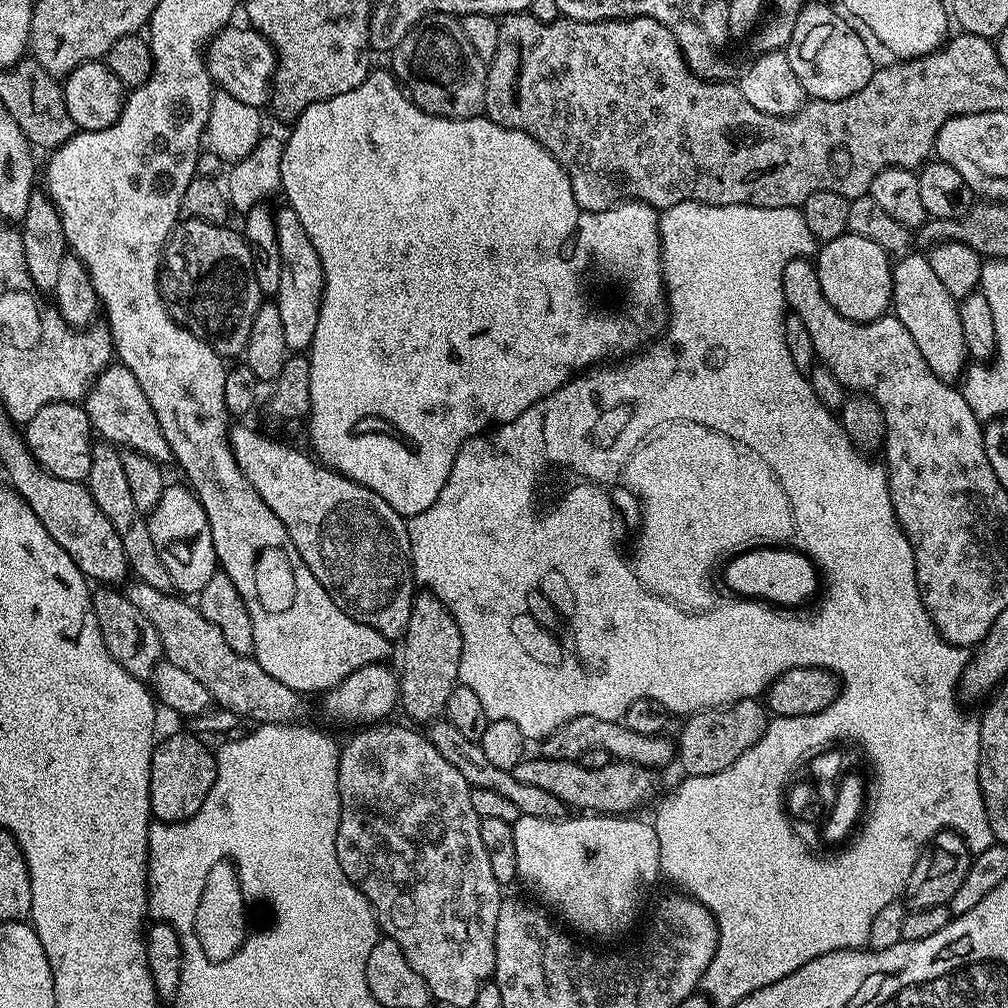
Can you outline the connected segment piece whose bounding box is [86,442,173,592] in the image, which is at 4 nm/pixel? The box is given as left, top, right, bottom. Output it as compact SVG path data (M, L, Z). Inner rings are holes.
M98 442L93 445L90 474L86 483L98 508L106 514L106 518L109 518L111 525L118 533L118 538L122 541L122 550L128 563L129 573L139 583L154 586L154 590L172 592L172 579L166 570L166 565L162 563L162 557L158 555L158 550L154 546L148 519L145 513L138 510L134 498L131 497L130 484L122 467L121 453L111 443Z

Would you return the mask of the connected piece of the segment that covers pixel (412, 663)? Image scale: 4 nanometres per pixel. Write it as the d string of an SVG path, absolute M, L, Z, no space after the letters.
M424 590L413 599L408 629L406 629L402 637L402 645L403 644L404 669L401 667L398 672L400 688L406 688L406 692L414 692L414 702L420 702L420 708L436 710L436 717L443 717L446 702L460 679L462 634L460 633L458 622L450 614L448 607L446 607L434 593Z

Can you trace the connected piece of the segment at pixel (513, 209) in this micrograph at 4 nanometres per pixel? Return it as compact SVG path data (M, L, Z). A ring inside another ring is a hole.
M388 70L385 72L369 71L362 86L358 86L346 94L338 94L329 100L314 102L302 115L296 117L291 128L292 133L286 136L282 154L280 187L282 195L284 194L288 199L285 200L287 207L292 208L294 214L298 214L306 234L310 234L310 242L314 242L314 250L318 250L318 258L322 262L324 271L324 293L318 310L318 326L314 329L314 342L307 353L310 362L310 410L306 417L306 425L308 424L308 436L312 439L313 449L311 448L311 451L315 453L319 463L324 467L349 476L354 483L362 485L363 488L369 488L374 494L378 494L385 500L400 516L411 518L430 510L430 506L434 506L434 502L442 494L442 488L446 486L446 482L450 478L450 470L454 466L456 456L467 440L481 435L493 426L510 423L526 410L530 410L530 406L534 406L539 400L544 400L551 392L557 392L572 377L587 373L593 367L591 364L595 360L608 360L611 356L627 357L624 356L627 352L636 352L639 348L646 347L651 340L665 335L670 324L670 301L666 295L664 261L660 254L660 218L657 209L640 200L629 200L601 212L588 212L586 209L580 208L574 198L574 190L570 186L570 178L564 167L537 140L530 138L525 132L498 126L484 114L474 116L471 120L451 120L424 112L401 87L395 75Z

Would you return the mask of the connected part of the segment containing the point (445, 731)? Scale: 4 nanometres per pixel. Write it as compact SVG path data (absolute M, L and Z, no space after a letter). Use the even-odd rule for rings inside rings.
M447 718L437 719L429 728L432 728L427 729L426 732L429 742L436 747L438 754L442 754L442 758L446 758L446 762L450 762L450 766L454 766L454 770L458 770L458 774L462 774L462 778L466 778L466 782L473 788L495 790L496 793L510 798L510 802L514 802L514 806L518 806L522 816L558 820L565 815L565 804L558 798L554 798L554 794L541 790L539 786L530 786L527 782L518 782L518 778L514 778L512 771L507 772L498 766L493 766L486 758L485 752L482 751L480 742L464 737Z

